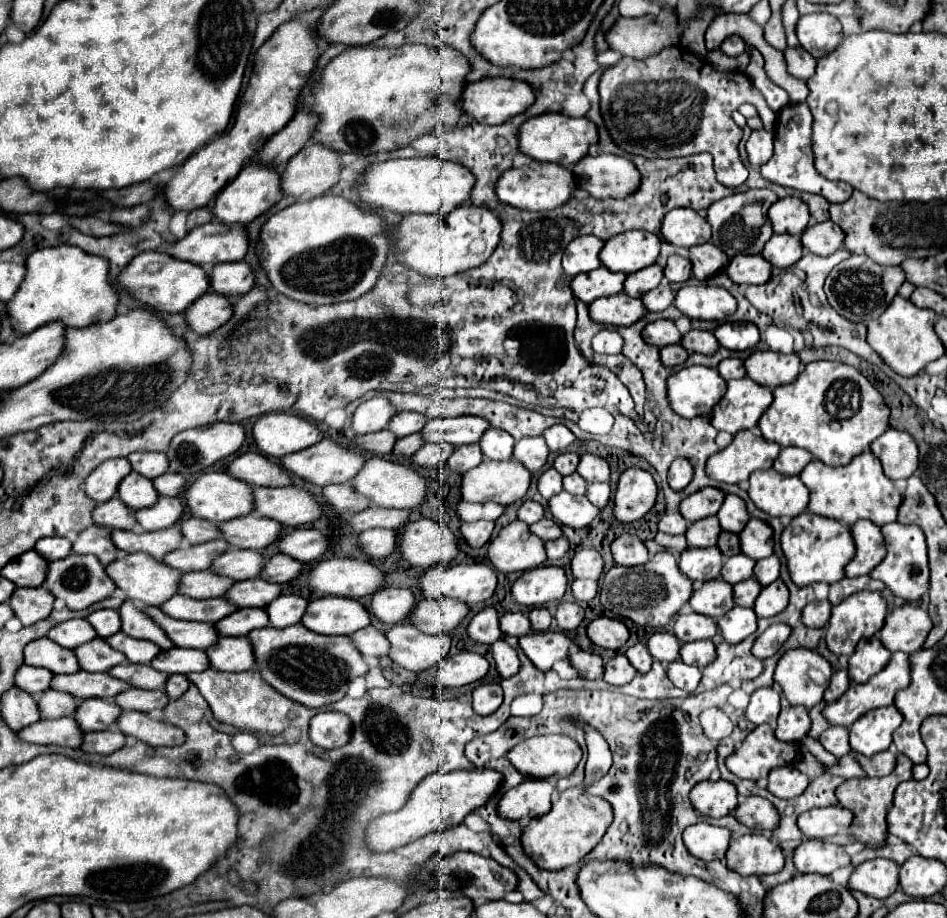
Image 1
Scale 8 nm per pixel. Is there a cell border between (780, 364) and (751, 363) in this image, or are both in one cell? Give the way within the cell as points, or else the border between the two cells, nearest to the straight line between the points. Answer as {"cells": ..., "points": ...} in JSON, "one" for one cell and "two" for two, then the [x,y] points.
{"cells":"one","points":[[759,361]]}

